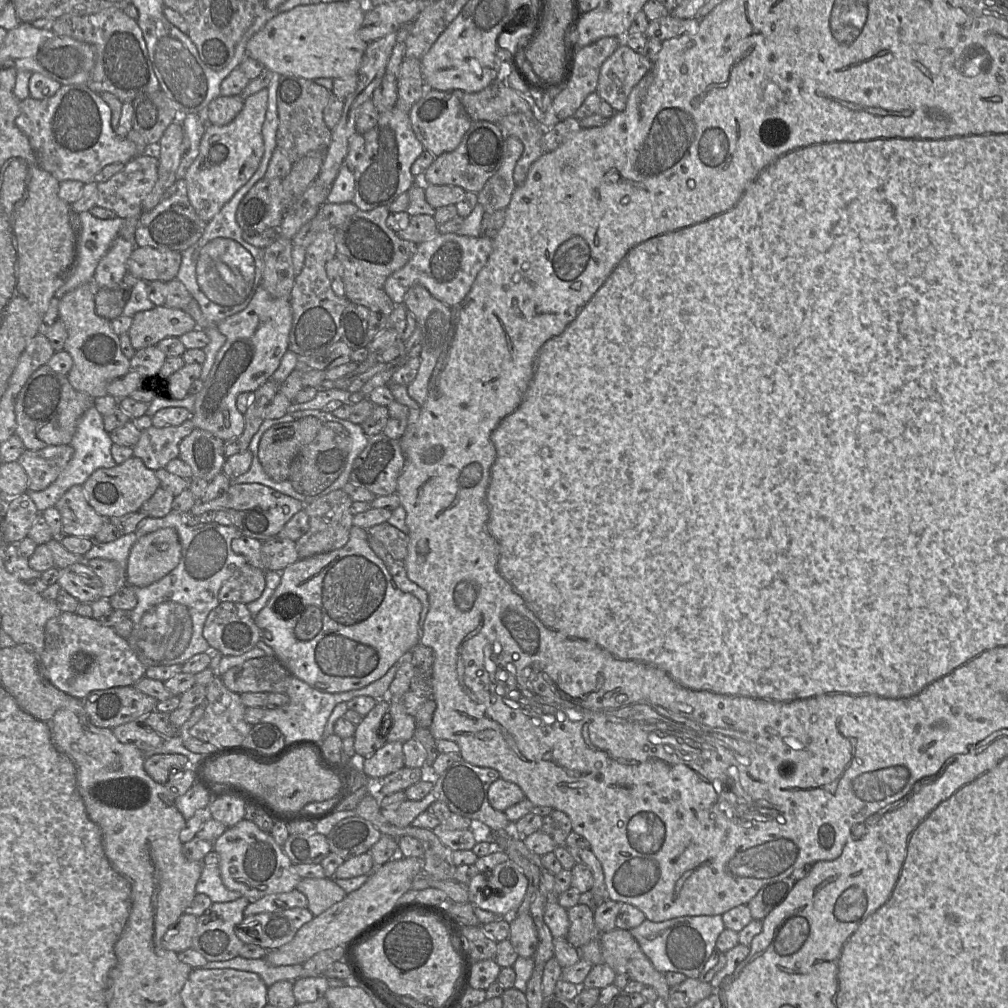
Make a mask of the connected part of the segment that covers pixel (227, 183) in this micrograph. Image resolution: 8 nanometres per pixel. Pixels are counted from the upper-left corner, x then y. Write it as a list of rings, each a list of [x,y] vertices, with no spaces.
[[[264,88],[243,101],[242,110],[231,123],[224,126],[206,125],[199,154],[184,177],[189,201],[205,222],[208,223],[257,170],[264,152],[262,126],[267,101],[268,92]]]

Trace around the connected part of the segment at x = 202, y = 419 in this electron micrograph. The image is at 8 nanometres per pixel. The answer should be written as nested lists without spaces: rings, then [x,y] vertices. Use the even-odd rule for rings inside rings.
[[[262,285],[258,287],[244,310],[218,323],[217,328],[225,336],[226,340],[215,358],[202,390],[196,396],[192,413],[192,421],[196,428],[208,431],[223,441],[232,440],[243,433],[245,426],[244,416],[237,408],[237,397],[243,392],[255,392],[272,378],[280,365],[281,359],[288,350],[291,326],[292,308],[290,301],[273,298]]]

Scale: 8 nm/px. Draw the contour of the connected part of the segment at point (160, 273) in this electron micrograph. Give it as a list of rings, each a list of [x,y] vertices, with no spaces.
[[[136,247],[127,261],[127,272],[146,282],[170,282],[176,279],[182,261],[178,251],[159,251],[151,247]]]

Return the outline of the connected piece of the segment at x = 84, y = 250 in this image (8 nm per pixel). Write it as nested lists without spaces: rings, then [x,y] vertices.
[[[84,211],[79,216],[81,228],[76,265],[69,279],[55,291],[54,296],[58,299],[82,284],[93,282],[100,259],[107,253],[125,222],[118,216],[110,220],[99,219],[90,211]]]

